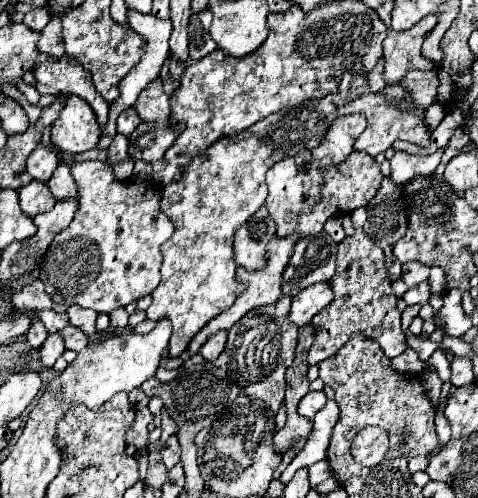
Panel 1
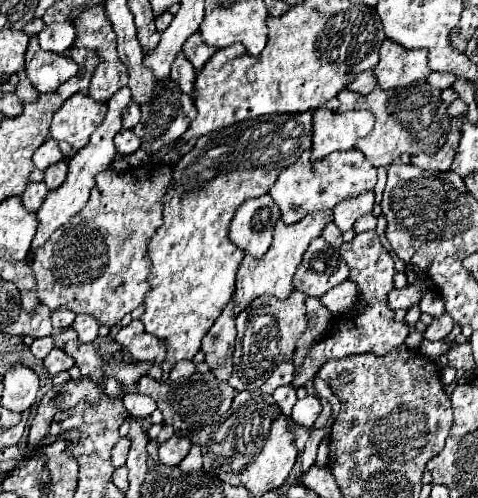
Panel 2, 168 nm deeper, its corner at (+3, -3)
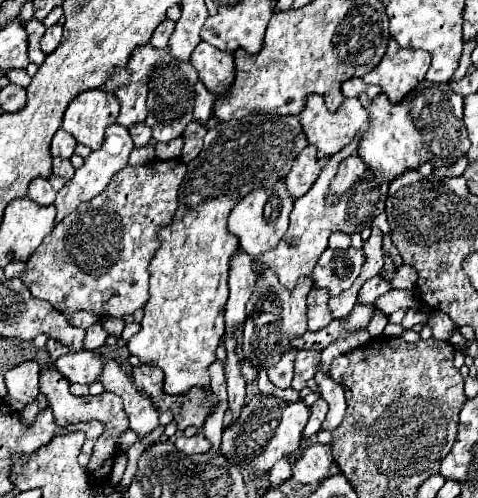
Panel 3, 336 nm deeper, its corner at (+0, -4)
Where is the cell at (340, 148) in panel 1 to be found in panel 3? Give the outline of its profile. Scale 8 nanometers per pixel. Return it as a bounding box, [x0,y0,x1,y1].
[299,94,367,158]

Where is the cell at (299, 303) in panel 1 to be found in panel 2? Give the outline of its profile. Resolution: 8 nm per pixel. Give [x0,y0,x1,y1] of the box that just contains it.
[320,281,356,315]

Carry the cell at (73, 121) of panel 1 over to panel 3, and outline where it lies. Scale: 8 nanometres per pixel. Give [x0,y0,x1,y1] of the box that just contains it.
[63,90,119,150]

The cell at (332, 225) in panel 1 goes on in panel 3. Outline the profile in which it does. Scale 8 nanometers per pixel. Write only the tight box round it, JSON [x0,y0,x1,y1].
[329,232,351,250]

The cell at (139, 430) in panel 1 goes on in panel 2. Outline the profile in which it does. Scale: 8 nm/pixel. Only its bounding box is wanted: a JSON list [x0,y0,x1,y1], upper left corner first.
[112,435,130,467]

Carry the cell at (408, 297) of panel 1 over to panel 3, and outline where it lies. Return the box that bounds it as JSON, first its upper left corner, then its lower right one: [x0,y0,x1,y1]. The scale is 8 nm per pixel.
[373,290,417,316]

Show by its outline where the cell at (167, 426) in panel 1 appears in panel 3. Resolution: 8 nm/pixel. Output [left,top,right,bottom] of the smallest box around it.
[221,394,311,478]

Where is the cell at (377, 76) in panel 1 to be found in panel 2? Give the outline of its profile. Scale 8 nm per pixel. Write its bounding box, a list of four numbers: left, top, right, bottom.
[348,71,378,93]

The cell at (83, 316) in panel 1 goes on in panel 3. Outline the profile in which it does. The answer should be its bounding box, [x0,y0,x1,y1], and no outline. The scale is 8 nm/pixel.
[83,322,109,350]

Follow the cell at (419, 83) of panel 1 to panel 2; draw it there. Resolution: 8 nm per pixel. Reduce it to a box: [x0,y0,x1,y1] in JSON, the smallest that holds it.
[428,73,456,91]

